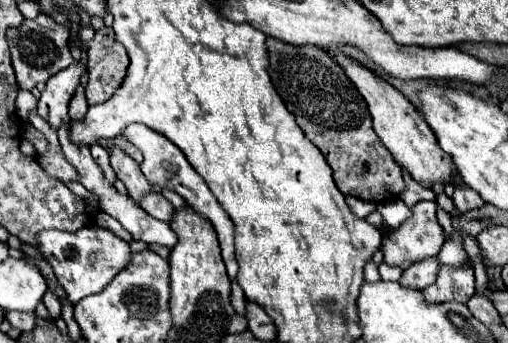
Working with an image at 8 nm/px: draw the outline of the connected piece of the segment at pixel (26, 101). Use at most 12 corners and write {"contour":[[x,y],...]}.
{"contour":[[20,89],[16,114],[27,121],[29,111],[38,99],[30,91]]}

